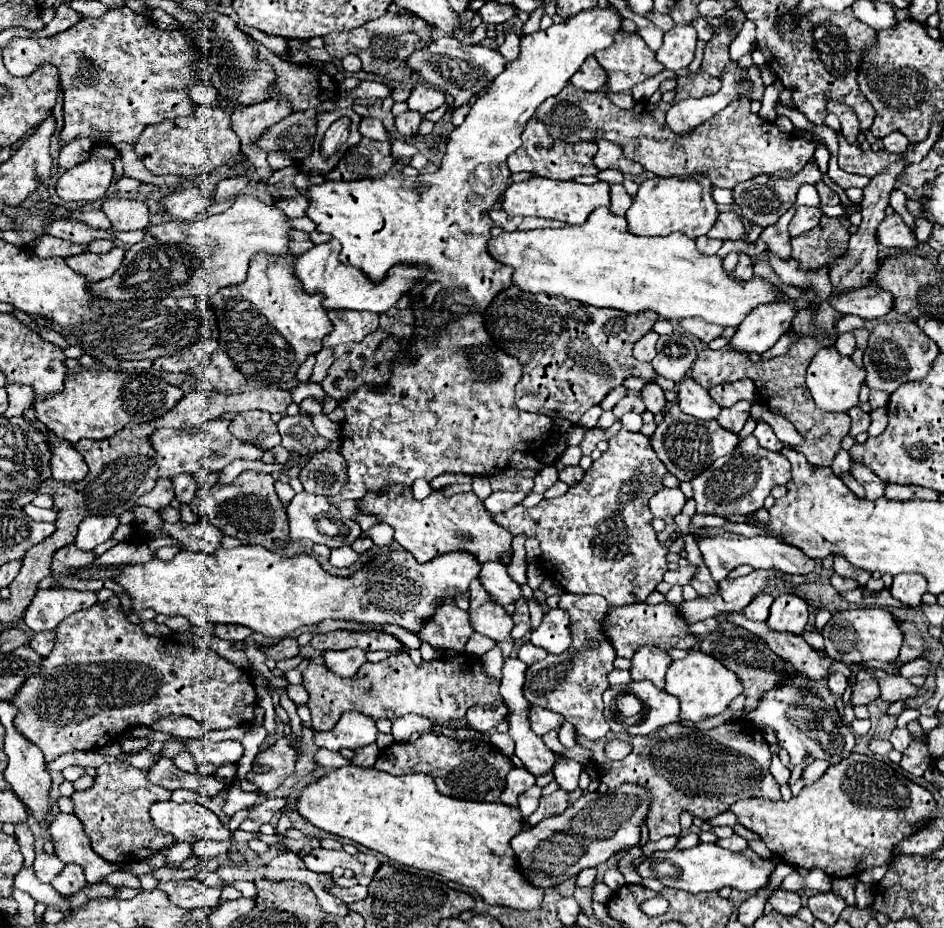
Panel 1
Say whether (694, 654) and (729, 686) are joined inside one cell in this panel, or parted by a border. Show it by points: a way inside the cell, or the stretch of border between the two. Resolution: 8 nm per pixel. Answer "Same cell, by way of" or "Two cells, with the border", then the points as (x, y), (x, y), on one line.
Same cell, by way of (705, 673)

